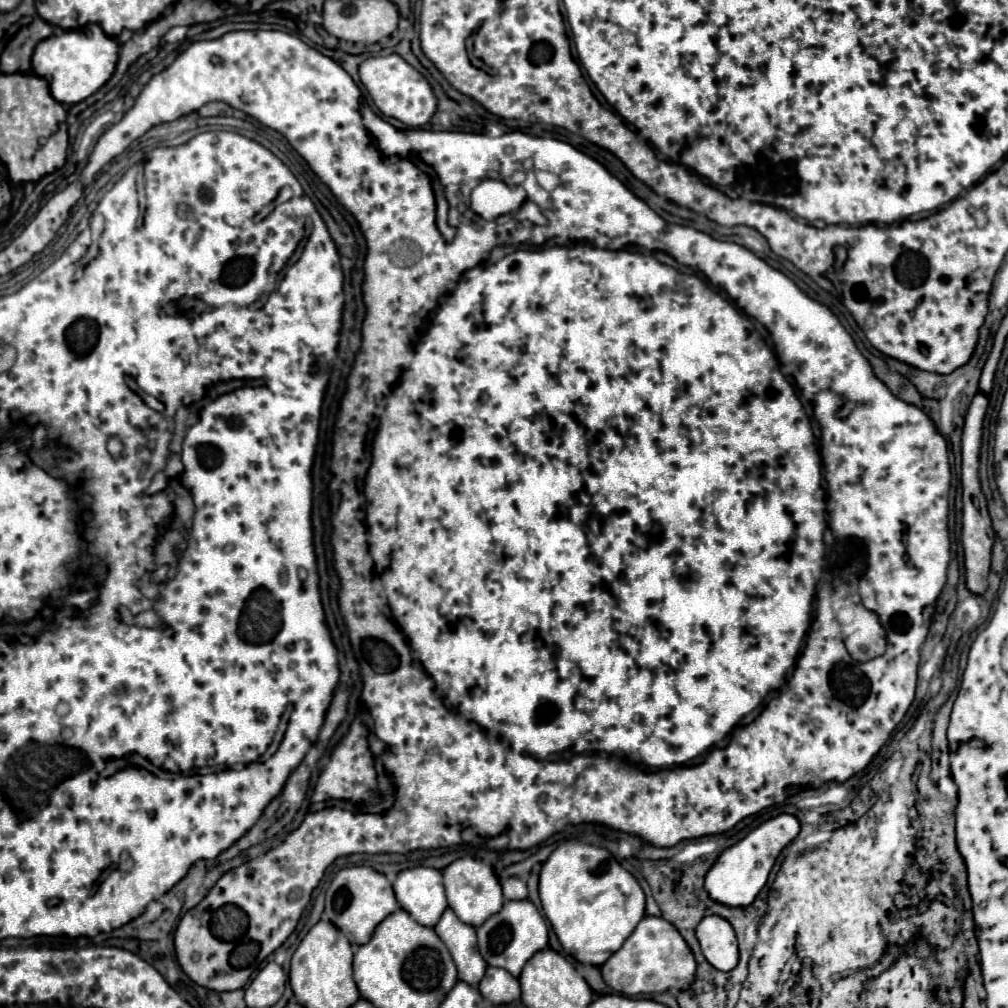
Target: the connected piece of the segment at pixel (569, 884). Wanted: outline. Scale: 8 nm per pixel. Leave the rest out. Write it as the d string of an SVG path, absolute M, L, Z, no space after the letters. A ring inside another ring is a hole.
M567 840L543 862L539 898L563 950L575 960L601 966L645 916L645 894L631 872L599 844Z

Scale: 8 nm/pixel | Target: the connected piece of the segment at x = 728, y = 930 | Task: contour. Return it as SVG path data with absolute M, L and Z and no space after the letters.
M705 916L695 928L695 936L699 940L703 956L713 968L729 972L737 966L737 938L733 926L725 918Z

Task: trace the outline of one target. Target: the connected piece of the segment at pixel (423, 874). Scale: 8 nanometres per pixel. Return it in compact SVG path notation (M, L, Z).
M415 866L401 870L393 882L397 902L419 920L419 924L435 926L435 920L447 908L441 870Z

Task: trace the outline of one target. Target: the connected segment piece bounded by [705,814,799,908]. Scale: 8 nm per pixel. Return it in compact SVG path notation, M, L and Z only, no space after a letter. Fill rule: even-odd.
M779 814L755 830L751 830L743 840L723 850L711 870L705 876L705 892L711 900L725 906L749 906L767 882L767 876L775 864L779 852L799 834L799 820L793 814Z

